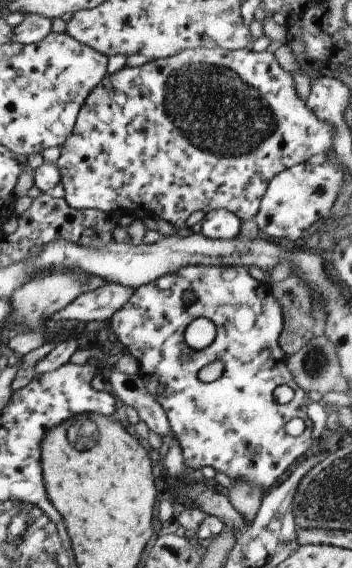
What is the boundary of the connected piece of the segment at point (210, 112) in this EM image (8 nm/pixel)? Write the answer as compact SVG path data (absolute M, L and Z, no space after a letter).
M221 47L213 48L192 48L192 49L183 49L177 54L172 54L171 56L166 56L163 58L158 58L155 60L149 60L141 66L131 68L124 66L120 70L112 74L106 74L98 85L95 85L86 96L86 99L82 102L80 109L77 113L77 118L75 119L72 131L70 135L63 141L63 144L60 148L60 155L55 163L55 166L60 172L59 182L63 185L65 202L74 209L83 210L86 208L99 209L102 213L109 213L115 215L116 218L121 217L123 214L127 213L138 213L138 217L142 217L142 213L146 213L146 217L159 217L164 219L166 223L170 223L174 228L182 228L185 226L185 221L188 215L194 213L196 210L202 210L204 213L209 212L210 210L215 210L218 208L224 208L228 211L231 211L240 221L246 221L253 219L255 213L257 212L260 198L262 194L266 191L266 186L269 183L270 179L274 177L278 172L285 170L286 168L292 167L293 165L306 162L309 160L316 160L323 158L333 145L333 127L328 122L320 121L310 109L305 107L305 103L298 97L298 94L295 93L295 81L291 76L290 72L285 72L279 67L274 54L268 53L265 50L261 52L256 52L247 48L240 48L237 50L227 50Z

